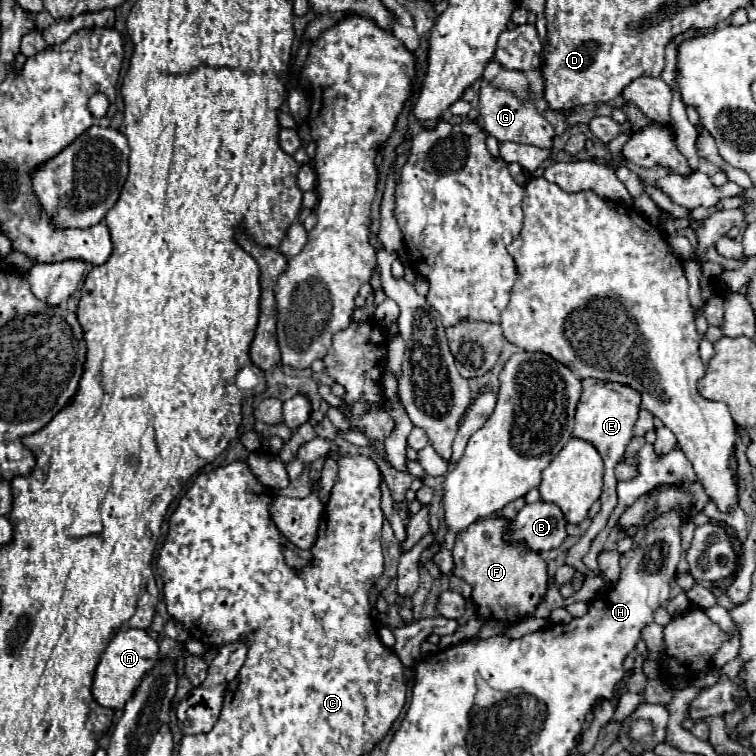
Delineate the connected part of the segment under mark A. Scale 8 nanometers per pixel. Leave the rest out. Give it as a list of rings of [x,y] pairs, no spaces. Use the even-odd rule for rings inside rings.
[[[130,628],[124,632],[118,632],[112,642],[106,646],[92,684],[92,696],[100,706],[122,710],[124,704],[134,696],[136,688],[140,686],[146,672],[152,670],[152,666],[158,662],[158,642],[148,636],[146,630]]]

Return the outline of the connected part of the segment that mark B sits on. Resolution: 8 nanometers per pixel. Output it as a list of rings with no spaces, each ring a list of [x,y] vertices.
[[[538,500],[526,504],[510,522],[508,540],[526,542],[532,550],[552,550],[566,540],[566,518],[556,504]]]

